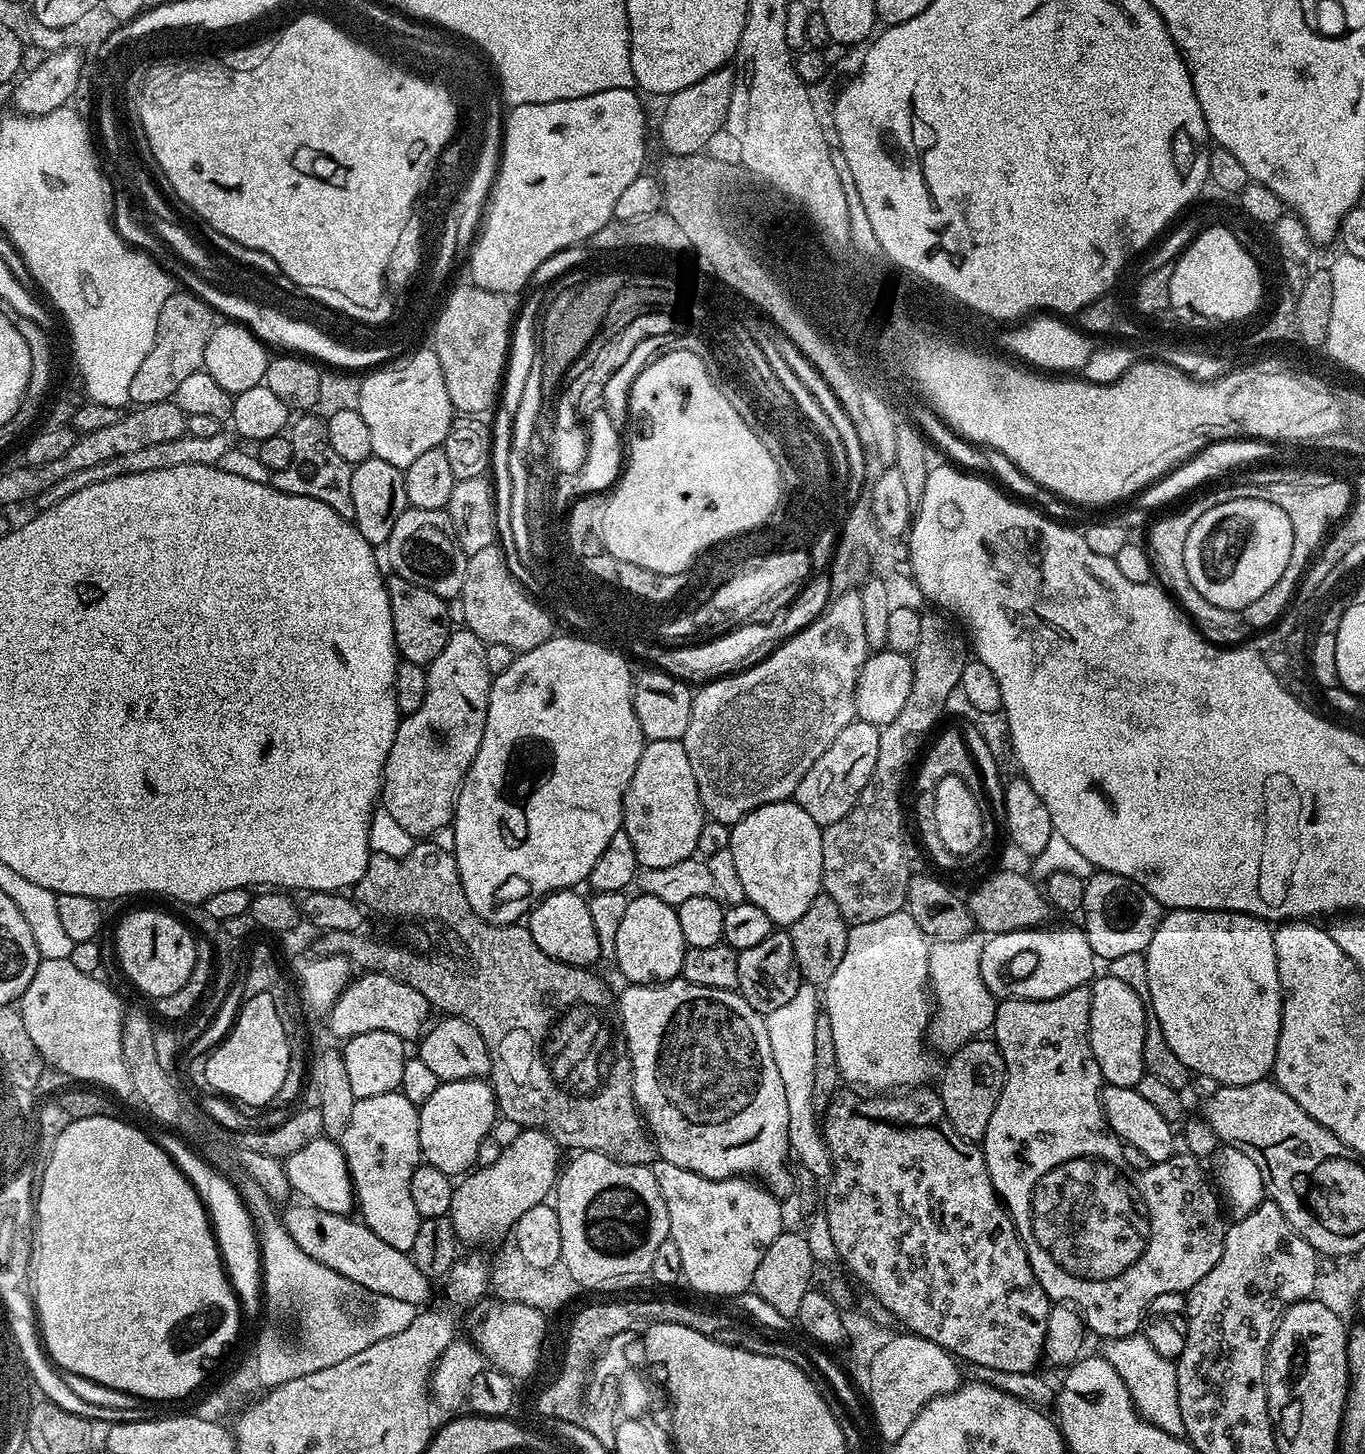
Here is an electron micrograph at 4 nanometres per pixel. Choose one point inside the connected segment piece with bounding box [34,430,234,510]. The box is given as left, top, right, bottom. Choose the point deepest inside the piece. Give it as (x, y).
(185, 450)

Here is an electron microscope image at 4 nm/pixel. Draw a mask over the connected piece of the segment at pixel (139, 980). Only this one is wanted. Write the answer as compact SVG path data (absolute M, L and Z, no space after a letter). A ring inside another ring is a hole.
M140 908L137 912L128 912L116 924L116 956L120 959L120 968L128 975L128 980L140 992L149 998L169 996L174 990L182 990L194 970L196 961L197 937L176 916L168 912L155 912L152 908Z

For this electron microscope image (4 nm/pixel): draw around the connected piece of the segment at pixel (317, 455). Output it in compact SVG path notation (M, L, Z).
M300 414L291 421L290 435L294 446L294 459L286 470L271 473L270 483L273 488L298 494L306 498L318 498L318 502L326 502L330 510L334 510L342 518L354 521L354 498L350 498L350 478L352 477L353 465L340 457L330 446L328 437L328 425L316 414Z

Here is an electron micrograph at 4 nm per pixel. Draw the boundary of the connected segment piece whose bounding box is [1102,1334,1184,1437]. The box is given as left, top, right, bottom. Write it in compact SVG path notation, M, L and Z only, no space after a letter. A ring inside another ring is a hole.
M1142 1334L1109 1340L1103 1345L1102 1355L1105 1360L1118 1370L1118 1378L1126 1382L1126 1390L1130 1390L1130 1398L1137 1412L1143 1419L1154 1426L1166 1430L1171 1436L1184 1436L1182 1410L1178 1410L1178 1382L1176 1381L1176 1365L1173 1361L1162 1358L1154 1346Z

